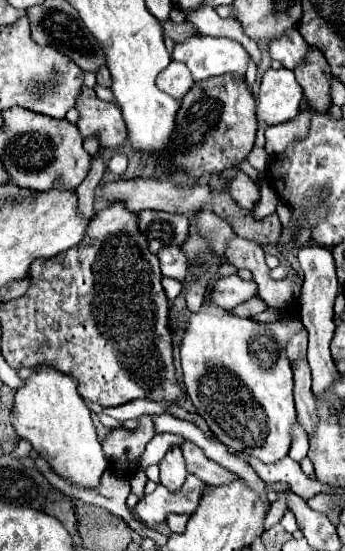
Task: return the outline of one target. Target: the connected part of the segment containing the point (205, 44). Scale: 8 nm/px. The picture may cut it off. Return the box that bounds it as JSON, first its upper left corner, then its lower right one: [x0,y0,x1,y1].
[172,35,250,81]

